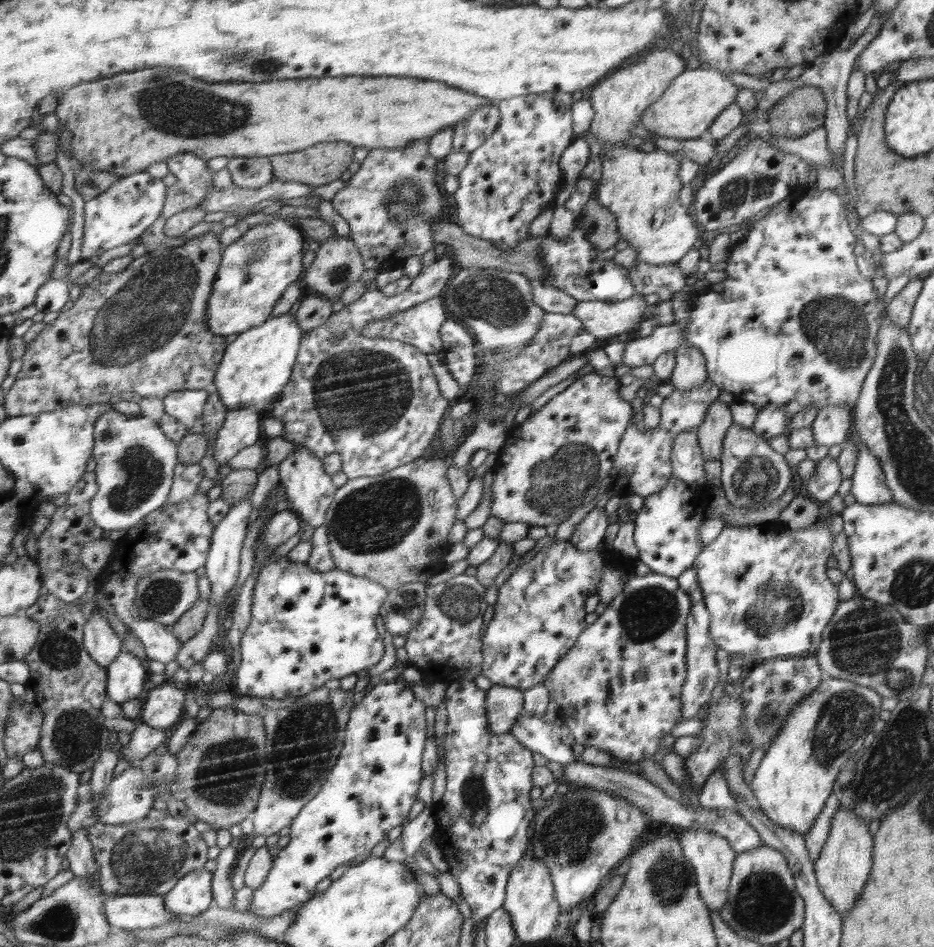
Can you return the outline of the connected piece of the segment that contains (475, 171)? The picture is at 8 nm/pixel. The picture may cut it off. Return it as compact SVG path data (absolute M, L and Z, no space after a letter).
M548 91L541 92L540 94L528 94L526 96L516 96L501 100L498 102L500 121L496 131L492 134L492 137L486 139L476 150L470 153L468 164L464 167L464 170L458 174L458 180L460 181L459 187L454 193L454 200L456 202L456 221L455 223L464 229L465 233L471 234L472 236L481 238L482 240L492 243L492 246L502 250L508 250L512 247L517 247L518 243L528 238L528 224L540 214L544 212L550 202L554 202L554 196L556 192L560 190L560 178L562 178L563 172L560 172L560 160L562 154L565 152L566 146L572 142L572 96L570 92L562 91Z

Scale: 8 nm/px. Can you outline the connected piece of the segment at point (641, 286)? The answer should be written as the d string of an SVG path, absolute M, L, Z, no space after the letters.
M638 262L629 269L629 276L638 294L658 294L659 301L671 300L672 296L687 289L685 280L688 276L680 272L676 264L648 264Z

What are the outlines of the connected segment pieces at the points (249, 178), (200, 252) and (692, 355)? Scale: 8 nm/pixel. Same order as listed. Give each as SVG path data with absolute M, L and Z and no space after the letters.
M236 157L228 165L235 184L256 190L274 179L269 157Z
M210 231L190 239L185 246L174 248L162 247L158 250L145 252L145 254L134 260L134 263L126 271L120 274L108 274L102 272L93 283L84 287L75 305L64 311L60 316L42 331L36 340L29 343L27 353L23 356L23 368L17 374L16 384L6 394L5 407L11 417L41 415L45 412L52 412L60 407L71 405L72 403L84 403L93 405L94 403L110 403L114 394L122 394L126 391L135 391L142 397L160 397L165 399L169 394L183 390L198 390L214 388L217 379L217 372L221 367L225 354L229 349L230 343L227 336L214 334L210 330L209 323L209 300L212 298L214 285L221 271L224 259L224 248L221 241L221 234Z
M682 343L675 350L676 366L668 380L676 390L699 387L707 378L707 364L704 355L688 343Z

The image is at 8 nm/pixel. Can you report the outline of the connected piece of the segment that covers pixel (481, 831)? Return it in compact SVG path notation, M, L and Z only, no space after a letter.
M457 680L452 681L447 685L445 692L446 712L447 712L447 727L446 727L446 744L444 746L445 770L446 770L446 790L442 799L438 802L436 807L437 826L436 833L440 838L440 848L448 861L449 871L460 885L461 895L464 900L471 906L472 922L474 922L474 931L477 930L477 925L485 918L488 919L494 910L504 906L505 902L505 888L508 884L508 877L515 864L524 856L526 852L526 836L514 836L516 830L520 828L520 822L524 820L526 812L530 810L532 818L536 812L530 806L530 790L532 790L533 772L538 766L538 760L534 760L534 752L522 747L521 742L518 742L517 737L513 732L503 732L503 734L494 734L489 729L488 706L485 700L488 699L488 692L476 687L475 682L471 680Z

